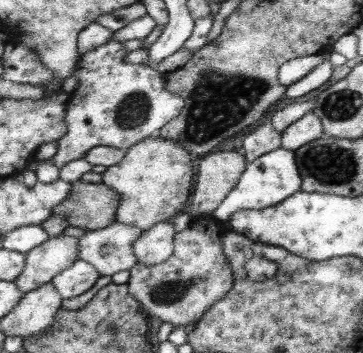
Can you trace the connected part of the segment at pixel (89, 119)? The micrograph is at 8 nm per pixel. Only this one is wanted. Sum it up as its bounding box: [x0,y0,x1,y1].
[52,40,185,170]

